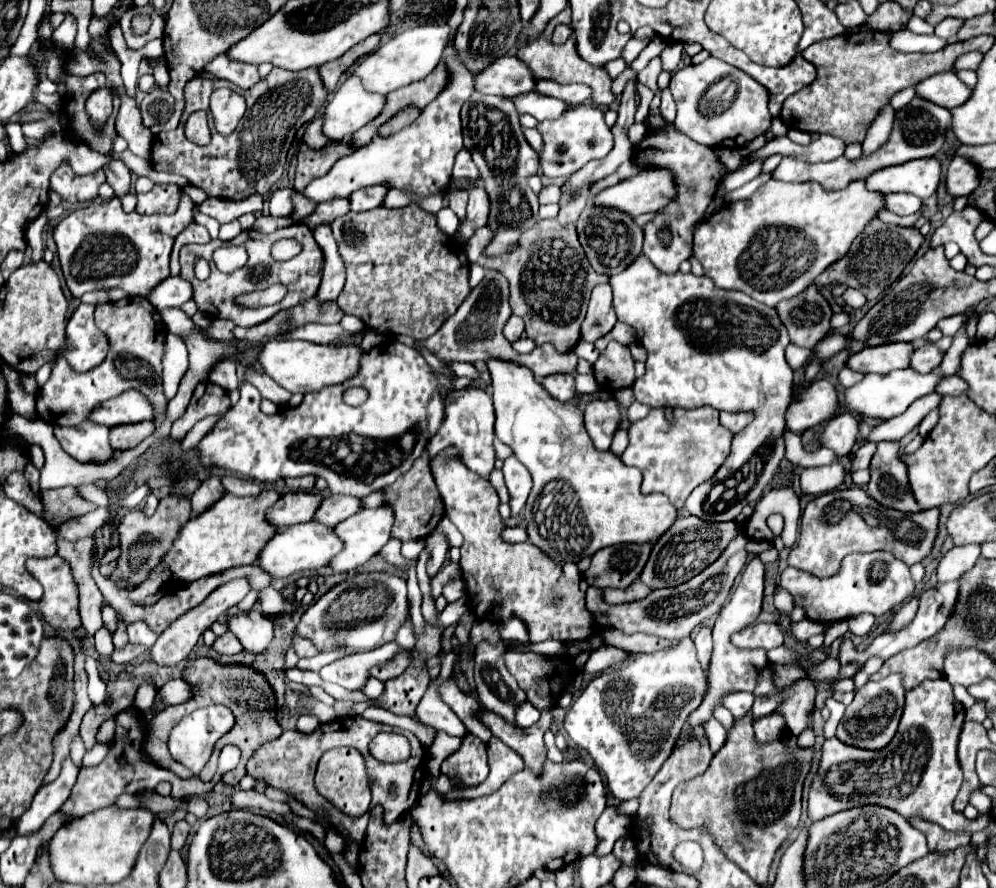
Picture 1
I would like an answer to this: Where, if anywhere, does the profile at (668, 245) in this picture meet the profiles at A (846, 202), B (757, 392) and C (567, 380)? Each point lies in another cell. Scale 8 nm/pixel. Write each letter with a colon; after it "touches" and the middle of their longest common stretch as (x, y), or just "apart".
A: touches (692, 238)
B: touches (656, 267)
C: apart

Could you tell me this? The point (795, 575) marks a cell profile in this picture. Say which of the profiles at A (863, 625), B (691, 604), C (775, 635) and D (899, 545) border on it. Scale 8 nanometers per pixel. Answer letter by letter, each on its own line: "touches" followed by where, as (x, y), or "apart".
A: touches (862, 613)
B: apart
C: apart
D: touches (844, 557)

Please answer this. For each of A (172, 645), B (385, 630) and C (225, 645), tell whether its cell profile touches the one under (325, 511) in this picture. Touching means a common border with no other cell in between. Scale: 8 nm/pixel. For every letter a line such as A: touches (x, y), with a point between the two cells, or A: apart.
A: apart
B: apart
C: apart

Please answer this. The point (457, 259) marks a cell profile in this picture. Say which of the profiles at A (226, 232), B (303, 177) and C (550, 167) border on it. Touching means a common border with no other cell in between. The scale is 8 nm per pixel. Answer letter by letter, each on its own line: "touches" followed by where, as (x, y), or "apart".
A: apart
B: apart
C: apart

